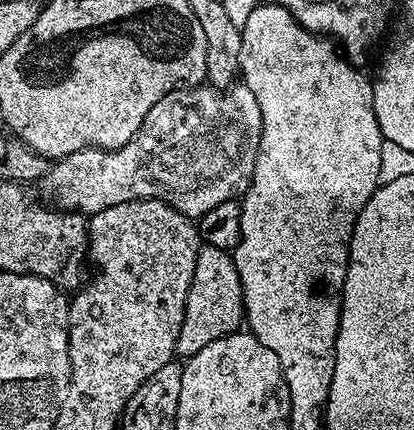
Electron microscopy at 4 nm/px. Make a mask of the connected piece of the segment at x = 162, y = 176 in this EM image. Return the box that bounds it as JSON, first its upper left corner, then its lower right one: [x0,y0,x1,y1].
[39,82,263,218]

